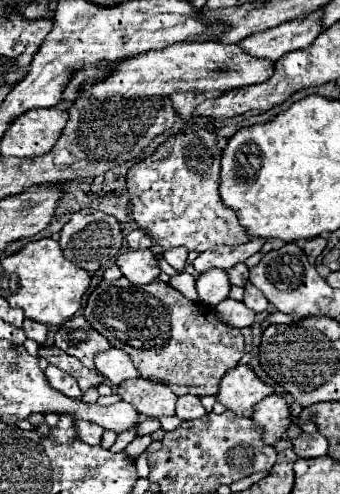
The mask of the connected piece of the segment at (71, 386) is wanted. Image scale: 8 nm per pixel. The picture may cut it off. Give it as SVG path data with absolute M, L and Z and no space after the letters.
M47 366L47 370L45 370L45 378L47 378L47 382L49 382L51 388L63 392L65 396L69 396L69 398L77 398L77 400L83 398L83 392L79 390L77 382L75 382L69 374L63 374L59 368L55 368L55 366Z

